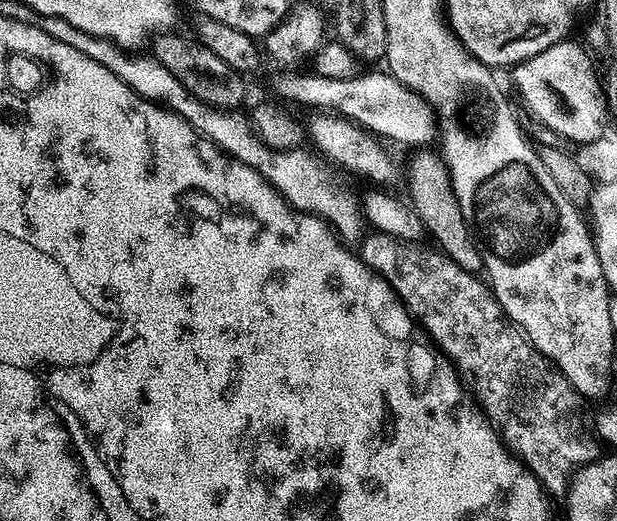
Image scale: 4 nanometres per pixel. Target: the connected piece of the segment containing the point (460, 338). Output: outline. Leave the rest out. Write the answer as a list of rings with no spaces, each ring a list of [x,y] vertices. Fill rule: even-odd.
[[[371,231],[363,235],[360,255],[373,272],[377,272],[390,283],[407,312],[416,318],[421,331],[423,328],[431,336],[429,339],[433,347],[453,364],[463,385],[468,390],[470,387],[469,395],[482,409],[482,413],[490,419],[490,424],[497,430],[506,447],[542,483],[546,495],[551,498],[565,497],[575,473],[585,464],[591,464],[599,459],[599,441],[578,436],[580,397],[576,389],[562,386],[558,392],[558,408],[554,408],[554,380],[562,380],[561,370],[548,357],[540,354],[540,350],[532,346],[532,342],[522,330],[506,317],[506,311],[500,306],[489,283],[482,281],[481,284],[475,273],[456,266],[452,258],[448,258],[429,243],[401,240],[383,232]]]

